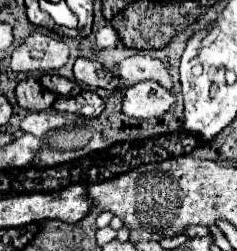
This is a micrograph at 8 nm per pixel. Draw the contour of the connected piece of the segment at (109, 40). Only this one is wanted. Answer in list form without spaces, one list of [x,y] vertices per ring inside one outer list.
[[[102,27],[100,31],[98,31],[98,35],[96,35],[96,43],[98,43],[98,47],[112,47],[114,43],[118,41],[118,35],[116,35],[116,31],[112,29],[112,27]]]

